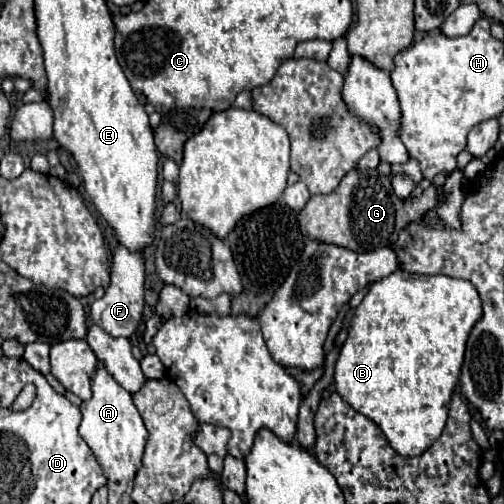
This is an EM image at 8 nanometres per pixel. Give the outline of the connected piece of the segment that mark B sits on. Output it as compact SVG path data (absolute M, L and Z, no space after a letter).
M405 270L375 282L355 308L349 336L335 366L335 390L357 412L379 424L391 448L401 456L423 454L443 432L451 394L459 380L465 344L471 328L481 318L481 300L467 280L445 274L415 278Z

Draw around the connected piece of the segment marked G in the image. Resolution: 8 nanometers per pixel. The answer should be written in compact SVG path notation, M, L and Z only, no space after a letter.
M351 170L331 194L311 196L311 200L299 212L299 228L303 236L311 240L343 246L353 252L371 252L391 246L407 224L421 218L437 202L439 196L435 186L429 186L419 198L403 202L393 194L389 176L379 176L377 170Z

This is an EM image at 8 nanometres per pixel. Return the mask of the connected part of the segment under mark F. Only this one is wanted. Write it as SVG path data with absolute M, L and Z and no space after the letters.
M117 244L113 250L111 262L111 286L107 288L105 296L91 304L91 318L97 326L113 336L131 336L141 322L143 308L145 308L145 258L141 250L127 250L125 246Z

